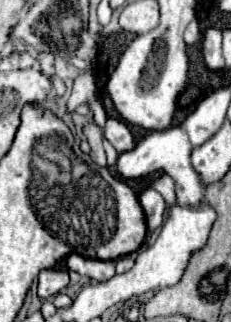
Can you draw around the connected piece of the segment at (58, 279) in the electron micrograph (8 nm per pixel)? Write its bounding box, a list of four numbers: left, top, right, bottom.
[38,269,68,299]

